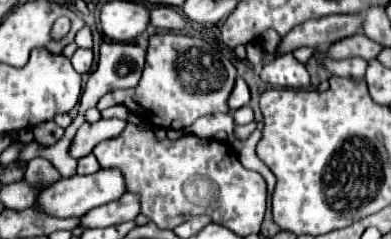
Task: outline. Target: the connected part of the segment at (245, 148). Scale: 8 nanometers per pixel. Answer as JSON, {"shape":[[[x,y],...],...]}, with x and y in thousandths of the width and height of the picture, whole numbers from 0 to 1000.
{"shape":[[[652,540],[652,548],[642,556],[642,573],[637,573],[637,582],[627,582],[621,598],[606,598],[601,582],[591,582],[591,573],[586,573],[586,590],[596,598],[596,615],[601,615],[601,632],[606,632],[611,674],[616,674],[632,707],[668,724],[668,732],[678,741],[683,782],[688,782],[688,808],[693,808],[693,799],[698,799],[698,782],[703,782],[703,732],[683,707],[683,690],[678,690],[678,682],[668,682],[668,665],[662,665],[662,657],[657,657],[657,640],[652,640],[652,615],[657,615],[662,582],[668,582],[668,548],[662,548],[662,540]]]}

